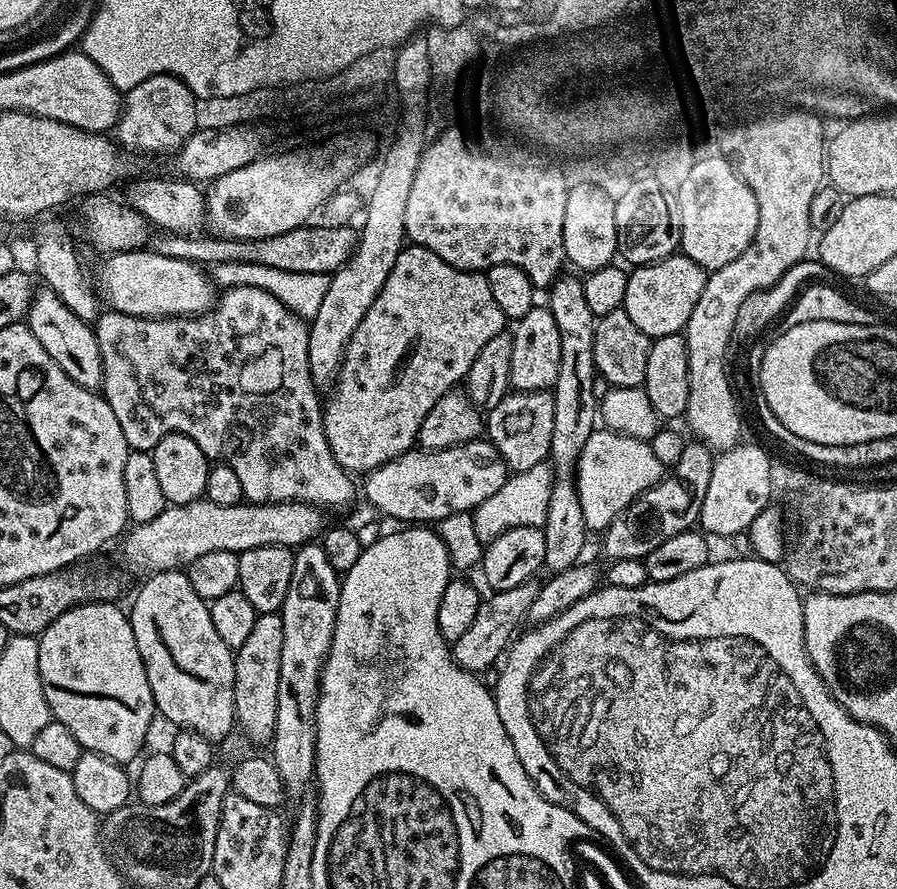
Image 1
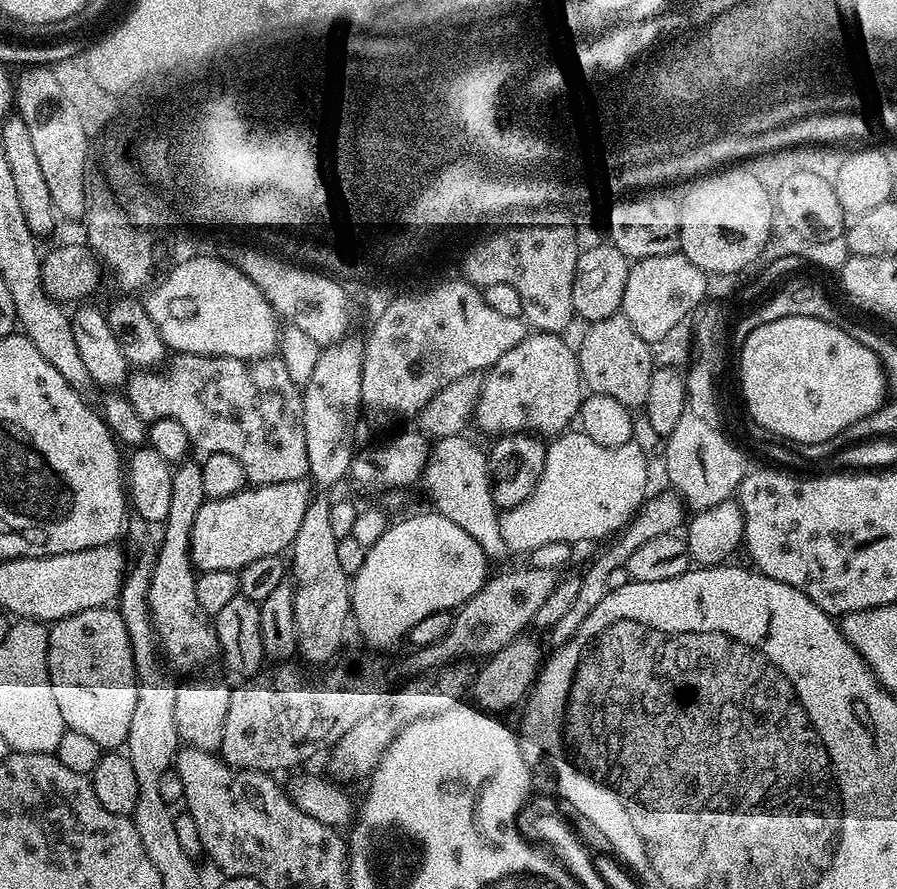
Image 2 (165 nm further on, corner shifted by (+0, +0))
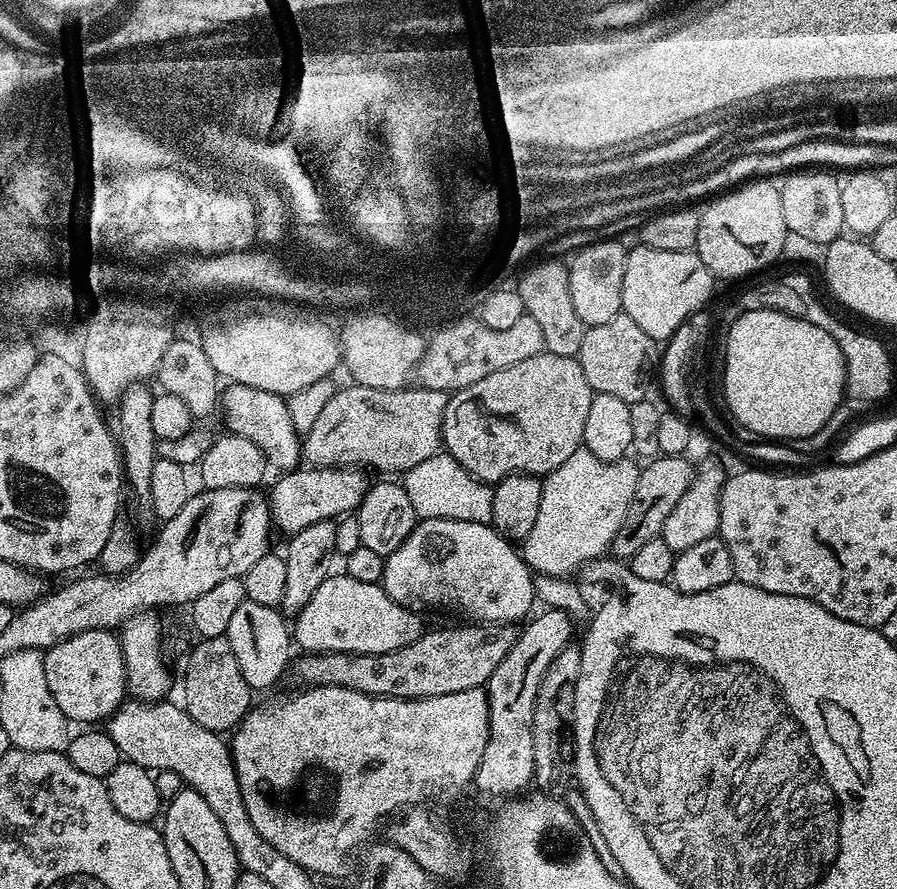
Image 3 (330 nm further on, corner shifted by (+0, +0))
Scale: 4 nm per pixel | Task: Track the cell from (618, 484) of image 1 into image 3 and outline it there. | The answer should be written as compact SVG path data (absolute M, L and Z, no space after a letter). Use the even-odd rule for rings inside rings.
M581 446L574 454L570 454L566 462L562 462L562 466L558 466L558 470L543 477L542 506L538 506L534 530L530 530L530 534L522 542L524 561L533 573L568 578L579 573L580 567L586 562L605 555L611 549L614 534L618 534L626 518L630 498L634 498L634 486L640 477L640 468L632 465L629 460L623 458L613 462L603 461Z

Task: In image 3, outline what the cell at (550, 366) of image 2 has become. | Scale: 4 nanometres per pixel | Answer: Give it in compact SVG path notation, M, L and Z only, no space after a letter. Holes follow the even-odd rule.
M546 350L539 352L534 358L526 358L526 362L514 362L514 366L506 366L506 370L494 370L494 374L486 374L482 382L474 382L474 386L449 395L444 415L443 451L453 456L474 479L489 486L499 484L502 478L516 472L543 478L558 470L558 466L584 444L593 395L577 357L550 354Z

